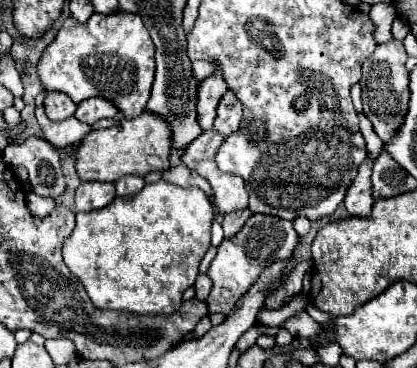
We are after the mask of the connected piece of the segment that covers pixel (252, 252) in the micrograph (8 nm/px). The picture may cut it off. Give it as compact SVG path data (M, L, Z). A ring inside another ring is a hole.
M252 214L240 234L230 240L222 240L218 246L218 254L208 268L208 276L212 278L212 290L206 300L210 313L229 314L239 298L258 280L262 270L278 260L292 258L298 246L298 234L290 220L282 220L278 216L268 214Z

